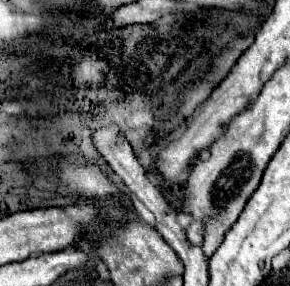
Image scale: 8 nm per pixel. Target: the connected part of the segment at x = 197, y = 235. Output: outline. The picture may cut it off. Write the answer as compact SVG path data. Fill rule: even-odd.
M193 222L193 224L187 226L187 238L189 238L191 244L195 244L195 246L201 244L201 238L203 238L201 230L203 230L203 226L205 226L203 222Z

